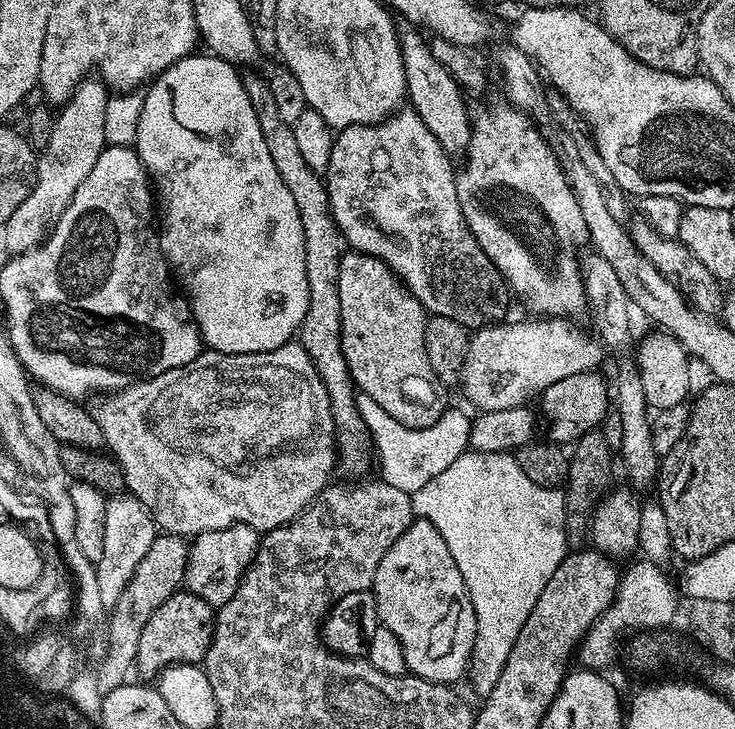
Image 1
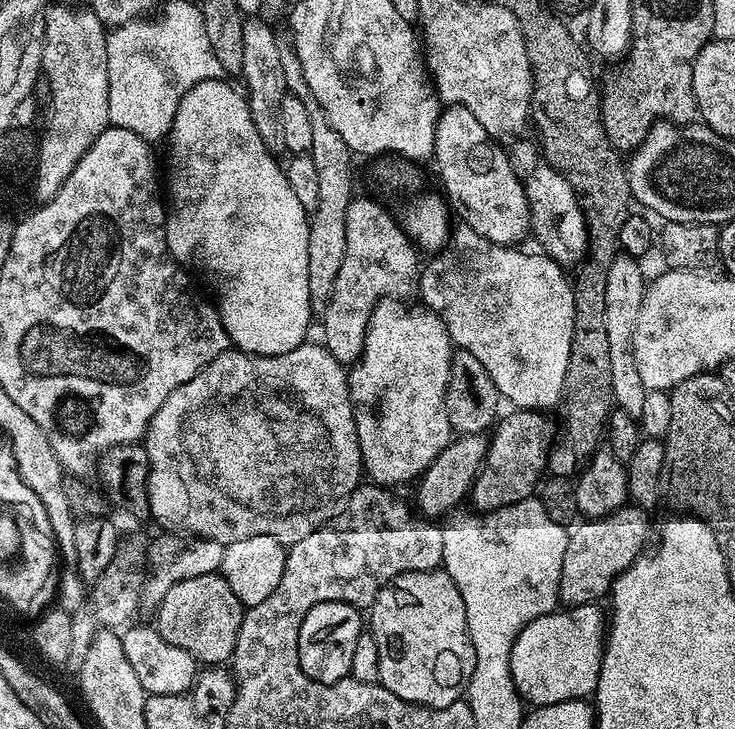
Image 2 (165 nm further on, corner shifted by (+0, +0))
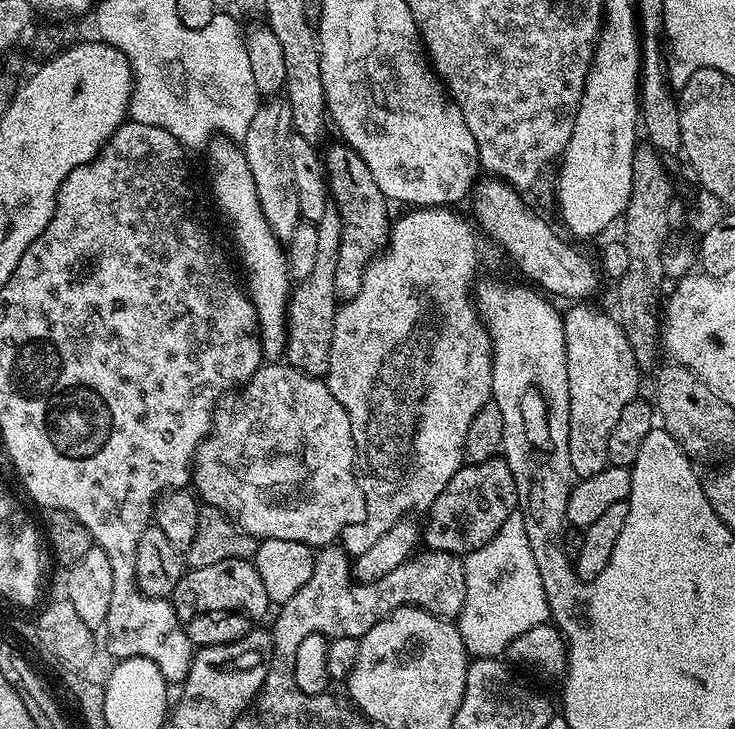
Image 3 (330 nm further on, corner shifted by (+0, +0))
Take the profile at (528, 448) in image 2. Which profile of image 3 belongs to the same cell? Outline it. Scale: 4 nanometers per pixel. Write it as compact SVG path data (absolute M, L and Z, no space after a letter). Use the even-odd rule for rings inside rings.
M493 458L484 464L468 464L456 471L454 478L431 508L427 509L428 525L422 528L422 544L436 554L447 554L459 558L467 557L468 553L476 552L486 546L502 530L502 524L513 519L516 508L518 490L514 486L514 478L507 460Z

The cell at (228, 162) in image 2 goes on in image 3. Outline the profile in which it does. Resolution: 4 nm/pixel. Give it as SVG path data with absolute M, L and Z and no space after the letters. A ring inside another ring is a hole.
M216 138L211 141L210 149L212 148L212 156L216 159L216 181L212 184L212 192L216 195L216 204L220 207L220 212L225 216L226 219L232 223L232 236L236 239L236 248L240 251L240 260L244 263L244 272L248 275L248 284L246 283L246 291L250 299L252 300L252 305L254 306L254 310L256 311L256 324L260 327L260 346L263 352L263 355L268 358L280 358L285 355L286 349L288 347L288 302L290 299L290 287L288 288L288 284L290 285L290 277L288 270L288 257L286 255L285 245L278 239L277 236L272 232L272 227L268 225L267 218L264 217L264 211L262 210L262 206L260 205L258 198L258 190L254 184L254 174L250 172L250 166L246 162L246 158L244 157L244 149L241 147L239 143L233 142L228 138Z

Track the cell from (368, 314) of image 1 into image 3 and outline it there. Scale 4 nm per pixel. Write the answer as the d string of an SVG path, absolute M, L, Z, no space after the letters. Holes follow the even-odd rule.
M337 142L329 152L323 153L324 170L328 173L328 191L331 203L340 211L340 244L338 263L334 272L335 294L339 301L352 300L361 289L361 278L365 268L386 248L391 239L392 220L388 218L389 201L384 199L382 190L378 190L378 182L374 182L374 174L370 174L370 166L362 162L362 158L349 144Z

